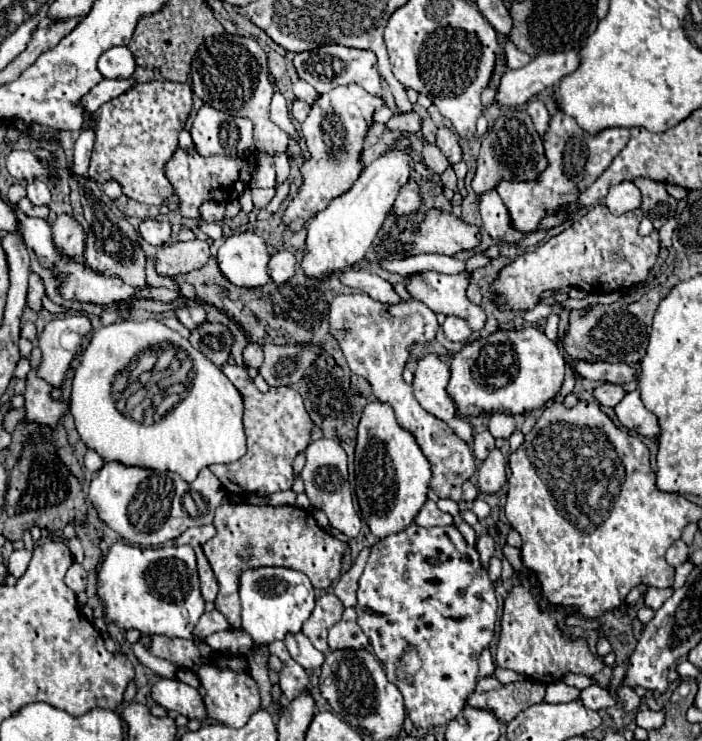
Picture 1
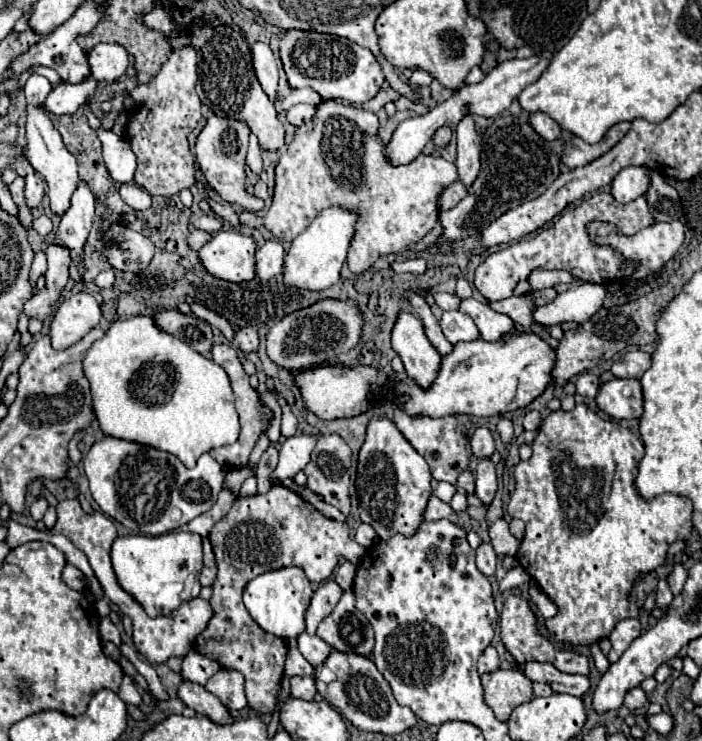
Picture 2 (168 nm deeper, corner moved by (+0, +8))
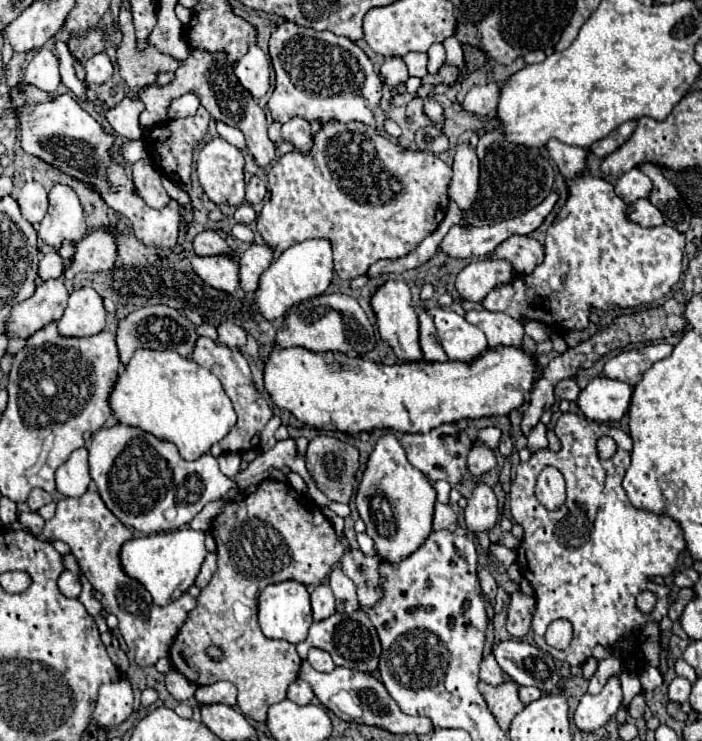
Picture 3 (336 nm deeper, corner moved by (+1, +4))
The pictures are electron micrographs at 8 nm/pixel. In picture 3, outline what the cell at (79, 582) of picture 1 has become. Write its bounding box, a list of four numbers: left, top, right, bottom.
[57,571,81,597]

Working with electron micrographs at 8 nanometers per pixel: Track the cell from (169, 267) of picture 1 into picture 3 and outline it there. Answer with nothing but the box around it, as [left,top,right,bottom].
[193,231,233,255]

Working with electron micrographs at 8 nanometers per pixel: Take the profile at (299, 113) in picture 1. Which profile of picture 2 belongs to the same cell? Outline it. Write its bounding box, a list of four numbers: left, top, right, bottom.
[286,103,314,127]

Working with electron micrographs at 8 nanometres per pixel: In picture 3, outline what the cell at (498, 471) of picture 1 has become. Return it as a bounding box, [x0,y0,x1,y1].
[465,483,499,533]

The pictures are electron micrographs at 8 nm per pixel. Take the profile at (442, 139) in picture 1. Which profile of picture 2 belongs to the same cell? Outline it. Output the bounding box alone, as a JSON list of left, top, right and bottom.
[432,127,452,147]

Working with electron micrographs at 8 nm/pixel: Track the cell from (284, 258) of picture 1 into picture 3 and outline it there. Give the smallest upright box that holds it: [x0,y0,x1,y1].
[239,243,273,291]

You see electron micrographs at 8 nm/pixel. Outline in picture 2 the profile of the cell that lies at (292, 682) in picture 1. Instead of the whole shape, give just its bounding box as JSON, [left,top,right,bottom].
[290,677,316,701]

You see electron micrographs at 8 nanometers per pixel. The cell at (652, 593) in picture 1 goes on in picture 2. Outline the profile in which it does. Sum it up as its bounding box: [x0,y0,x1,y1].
[668,565,686,595]

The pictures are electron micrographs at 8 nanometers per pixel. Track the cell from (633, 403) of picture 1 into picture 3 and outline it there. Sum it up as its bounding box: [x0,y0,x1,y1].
[577,377,633,423]

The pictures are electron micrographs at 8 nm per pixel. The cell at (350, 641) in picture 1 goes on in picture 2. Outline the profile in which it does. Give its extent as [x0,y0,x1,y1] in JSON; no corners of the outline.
[316,591,374,655]

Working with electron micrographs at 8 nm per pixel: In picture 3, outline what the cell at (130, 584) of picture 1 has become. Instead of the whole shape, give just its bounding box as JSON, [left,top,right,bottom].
[121,527,205,607]

